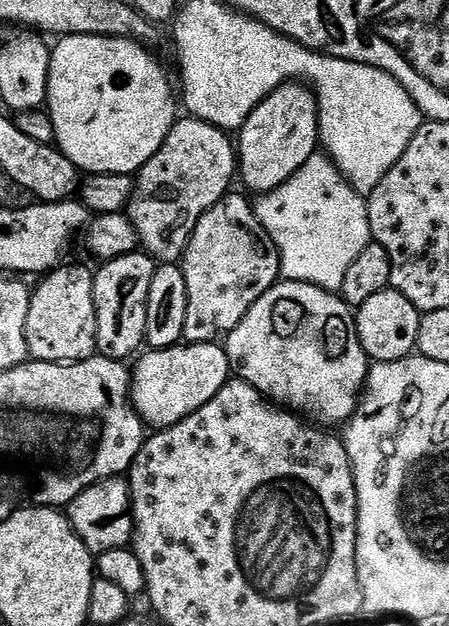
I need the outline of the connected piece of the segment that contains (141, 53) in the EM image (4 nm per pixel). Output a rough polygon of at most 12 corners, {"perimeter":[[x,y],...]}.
{"perimeter":[[62,36],[46,111],[84,174],[139,173],[176,124],[135,40]]}

